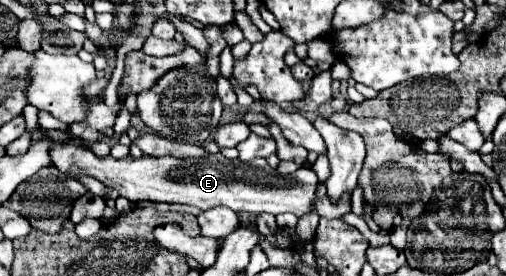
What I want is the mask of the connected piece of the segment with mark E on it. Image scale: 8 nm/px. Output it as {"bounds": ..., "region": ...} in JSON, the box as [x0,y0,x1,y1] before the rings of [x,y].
{"bounds":[50,143,318,217],"region":[[[66,143],[66,145],[54,145],[54,149],[50,149],[50,159],[52,165],[56,165],[62,173],[84,173],[90,175],[98,181],[102,181],[106,187],[116,189],[122,197],[138,203],[138,201],[162,201],[162,203],[186,203],[186,205],[194,205],[198,209],[210,209],[210,207],[218,207],[218,205],[226,205],[234,211],[248,211],[248,213],[262,213],[268,211],[272,215],[278,213],[294,213],[296,217],[302,217],[310,205],[316,201],[314,191],[316,191],[316,183],[318,177],[312,169],[298,169],[292,175],[280,175],[276,169],[272,169],[268,165],[266,159],[254,159],[250,163],[244,163],[238,159],[236,163],[224,161],[222,153],[216,155],[206,155],[202,159],[176,159],[176,157],[140,157],[134,159],[132,155],[124,157],[124,159],[114,159],[112,155],[108,157],[96,157],[94,153],[90,153],[90,149],[86,145],[74,145],[74,143]]]}

